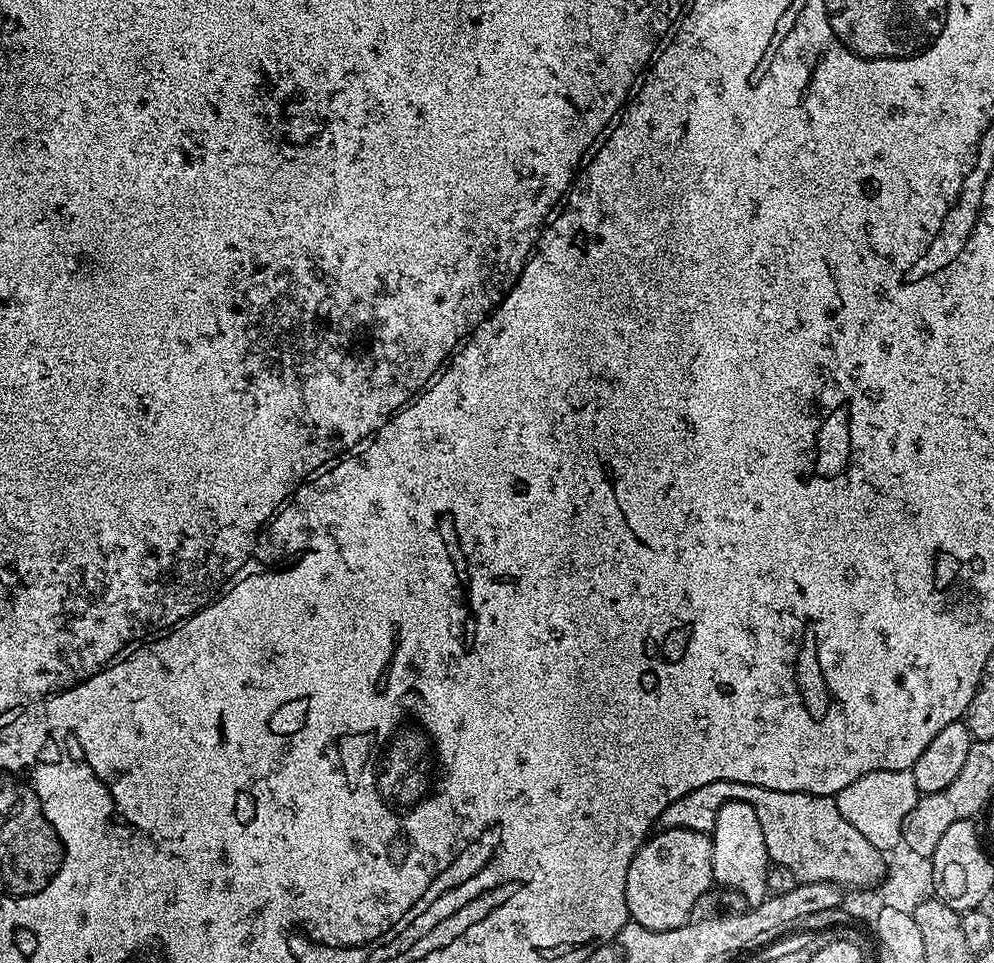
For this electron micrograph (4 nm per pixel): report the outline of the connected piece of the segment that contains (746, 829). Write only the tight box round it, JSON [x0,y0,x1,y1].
[710,800,770,907]

